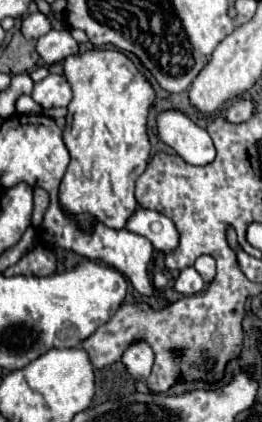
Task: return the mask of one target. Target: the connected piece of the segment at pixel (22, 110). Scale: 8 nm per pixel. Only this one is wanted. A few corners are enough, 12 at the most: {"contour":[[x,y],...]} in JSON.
{"contour":[[31,96],[17,100],[19,114],[41,114],[43,108]]}

